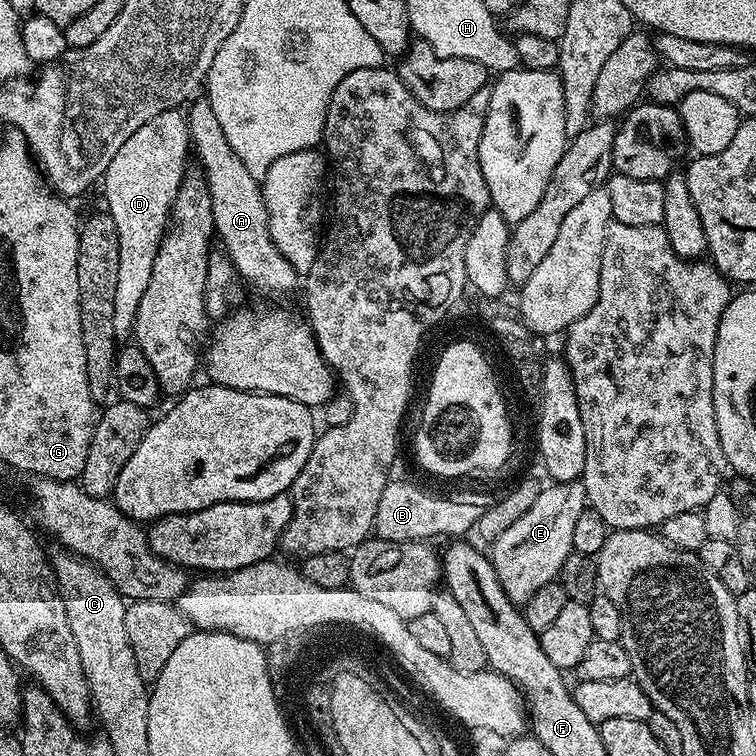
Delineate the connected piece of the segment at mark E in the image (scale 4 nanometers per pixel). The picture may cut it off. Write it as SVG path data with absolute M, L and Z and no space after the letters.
M553 483L538 494L534 506L506 530L497 540L491 541L490 559L498 574L502 590L520 606L527 602L542 586L553 583L560 575L560 567L572 551L574 521L586 507L583 483Z

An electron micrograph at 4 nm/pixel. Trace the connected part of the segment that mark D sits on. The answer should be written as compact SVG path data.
M180 110L163 112L158 118L150 118L146 126L138 126L126 143L110 158L110 166L104 171L104 200L106 211L118 225L118 287L114 294L114 330L117 337L131 333L136 326L138 304L142 302L142 294L146 294L146 286L150 286L150 270L154 270L154 258L158 254L160 244L164 241L164 233L170 224L171 205L178 194L180 183L186 175L184 167L188 164L190 154L190 137L185 113Z

